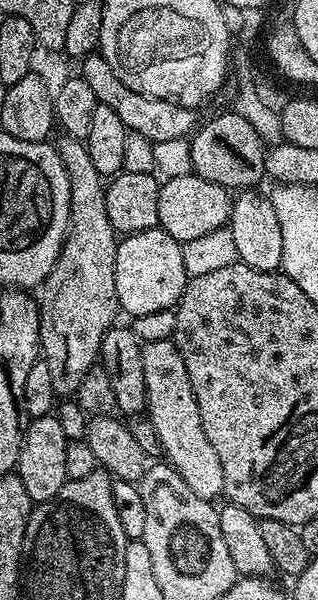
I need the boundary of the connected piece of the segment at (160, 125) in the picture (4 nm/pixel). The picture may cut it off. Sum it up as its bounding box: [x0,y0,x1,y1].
[81,54,197,144]

